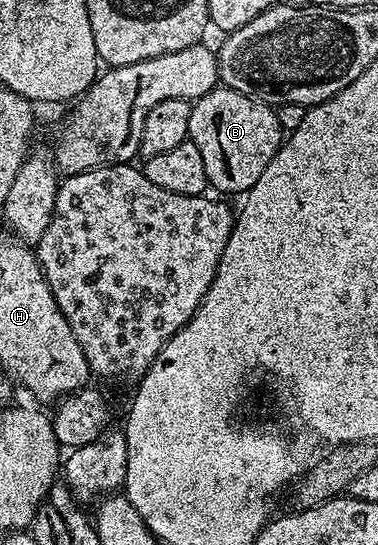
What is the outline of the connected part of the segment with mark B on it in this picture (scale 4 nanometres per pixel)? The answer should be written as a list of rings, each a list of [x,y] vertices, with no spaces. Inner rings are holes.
[[[217,85],[213,91],[192,103],[188,139],[194,145],[198,145],[198,153],[202,153],[202,165],[206,165],[206,177],[213,188],[217,187],[220,191],[247,193],[254,185],[254,181],[262,177],[266,165],[270,165],[270,161],[278,153],[282,132],[275,110],[263,99],[256,99],[252,95]]]

